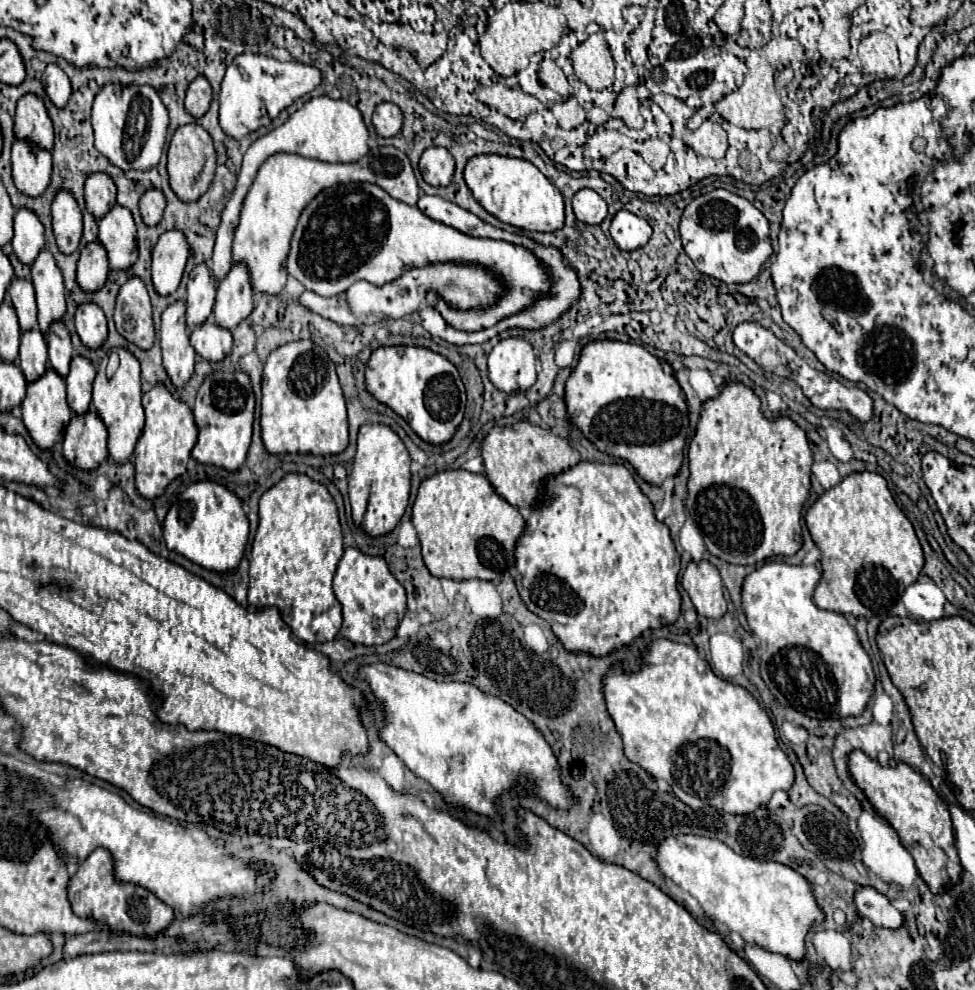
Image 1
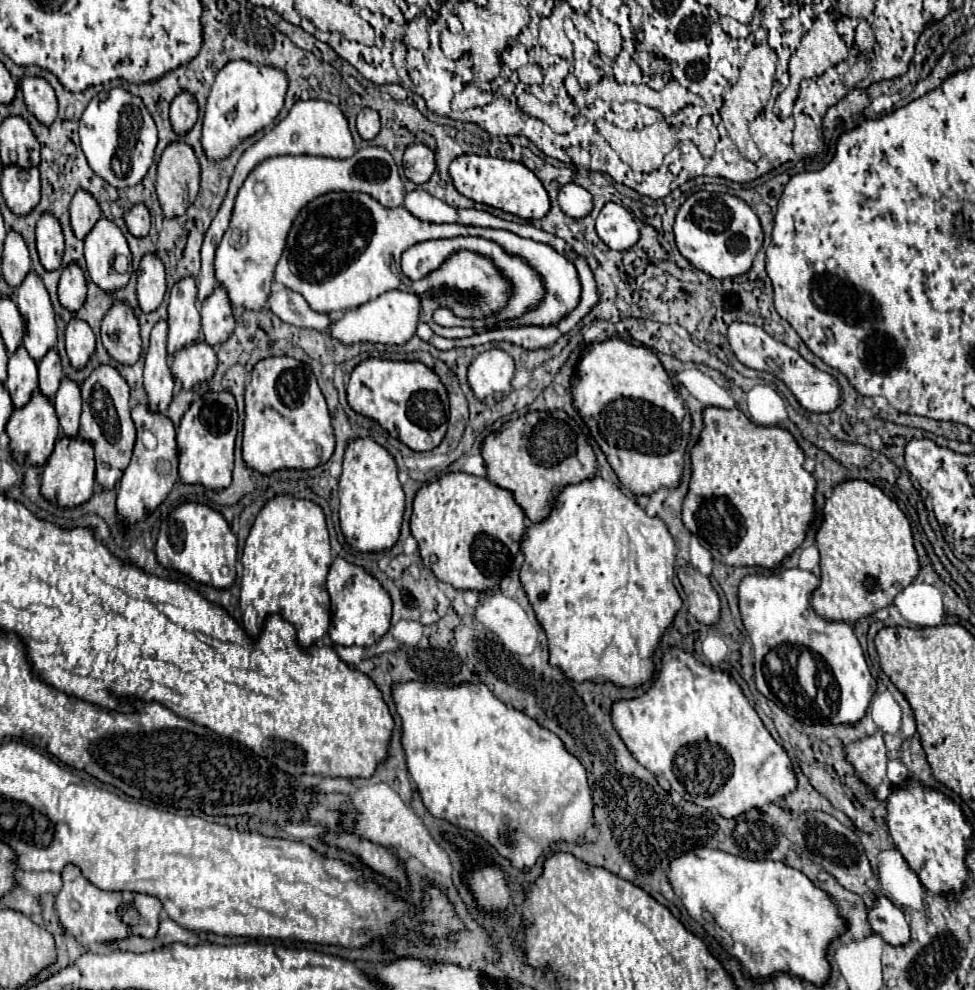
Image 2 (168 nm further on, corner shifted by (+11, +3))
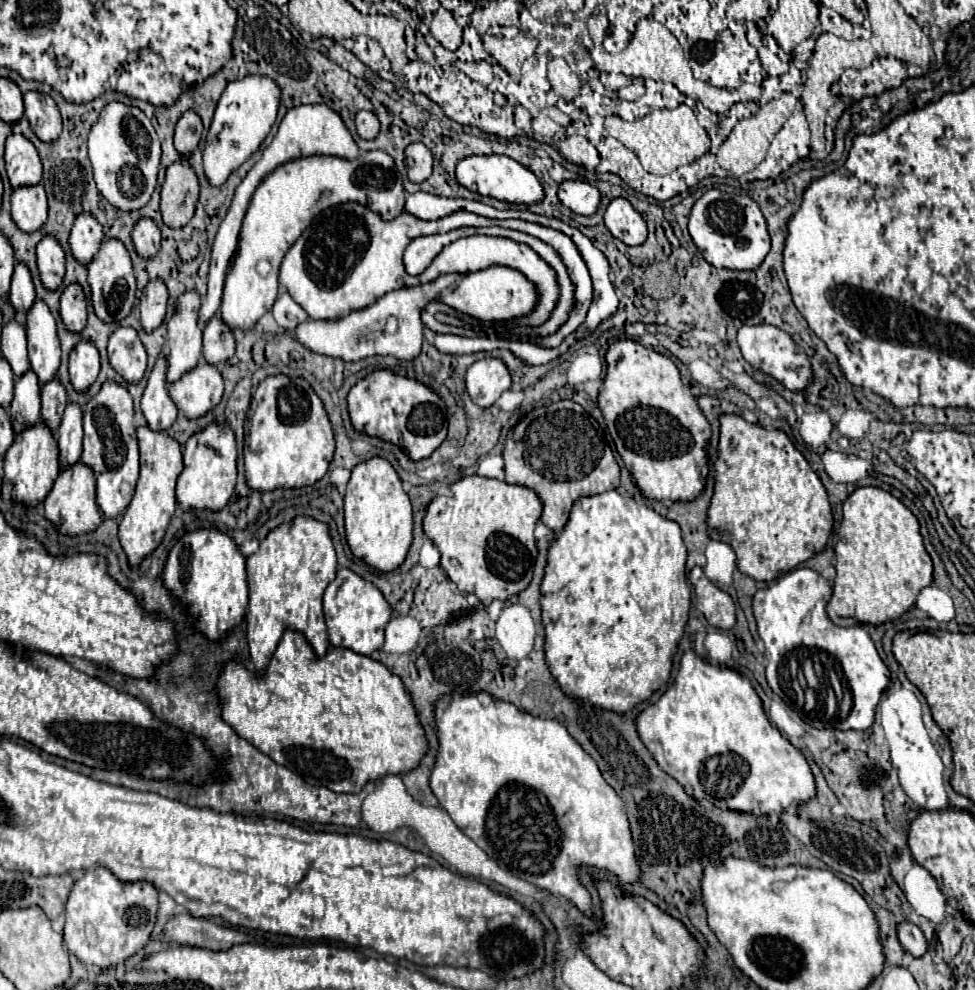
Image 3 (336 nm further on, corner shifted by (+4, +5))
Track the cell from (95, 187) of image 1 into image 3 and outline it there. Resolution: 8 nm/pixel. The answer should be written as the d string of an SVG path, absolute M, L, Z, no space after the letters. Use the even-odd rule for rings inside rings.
M88 212L78 214L70 234L70 248L74 258L82 264L88 264L98 252L102 240L104 240L104 230L102 224L96 220L96 216Z

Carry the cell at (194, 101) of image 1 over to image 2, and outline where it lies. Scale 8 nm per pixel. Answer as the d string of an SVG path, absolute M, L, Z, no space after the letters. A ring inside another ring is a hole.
M181 92L171 102L171 126L177 136L185 136L197 122L197 102L189 92Z

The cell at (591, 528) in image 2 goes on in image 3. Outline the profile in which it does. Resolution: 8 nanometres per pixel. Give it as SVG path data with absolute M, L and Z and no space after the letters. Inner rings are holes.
M608 490L594 496L582 496L574 502L570 510L570 518L564 524L560 532L554 534L554 540L548 548L548 560L546 560L546 572L540 584L540 604L542 604L542 622L546 628L546 662L552 672L552 676L558 680L560 688L572 696L572 698L584 698L592 702L594 706L616 710L616 712L628 712L636 704L648 700L660 686L664 686L670 680L670 668L672 668L672 656L678 648L678 642L684 634L686 622L688 622L688 610L690 610L690 586L686 582L686 546L682 539L680 526L676 522L660 516L654 512L652 506L636 504L632 498L620 496L616 490Z

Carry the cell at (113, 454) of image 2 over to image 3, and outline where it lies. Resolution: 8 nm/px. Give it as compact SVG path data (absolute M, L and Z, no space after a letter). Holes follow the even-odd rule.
M104 382L100 392L84 408L84 452L80 460L96 472L96 502L106 518L122 514L136 488L138 438L132 420L132 396L118 382Z

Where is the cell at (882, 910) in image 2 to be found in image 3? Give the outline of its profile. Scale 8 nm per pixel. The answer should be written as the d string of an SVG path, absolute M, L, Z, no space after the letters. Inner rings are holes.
M900 922L896 930L898 930L898 940L908 954L912 954L914 958L924 954L926 938L918 926L914 926L912 922Z

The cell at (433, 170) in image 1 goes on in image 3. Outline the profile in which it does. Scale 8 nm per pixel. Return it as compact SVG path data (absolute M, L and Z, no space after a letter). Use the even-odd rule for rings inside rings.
M414 142L406 148L406 170L410 182L424 182L432 174L432 152L422 144Z

